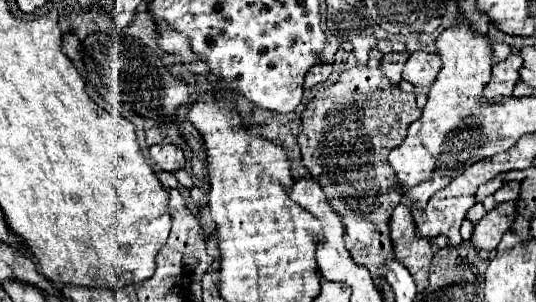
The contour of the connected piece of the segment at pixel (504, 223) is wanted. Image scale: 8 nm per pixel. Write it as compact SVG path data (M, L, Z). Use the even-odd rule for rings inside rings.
M516 202L498 204L474 226L474 236L470 244L478 250L494 250L500 244L504 232L510 230L514 220L516 220Z

